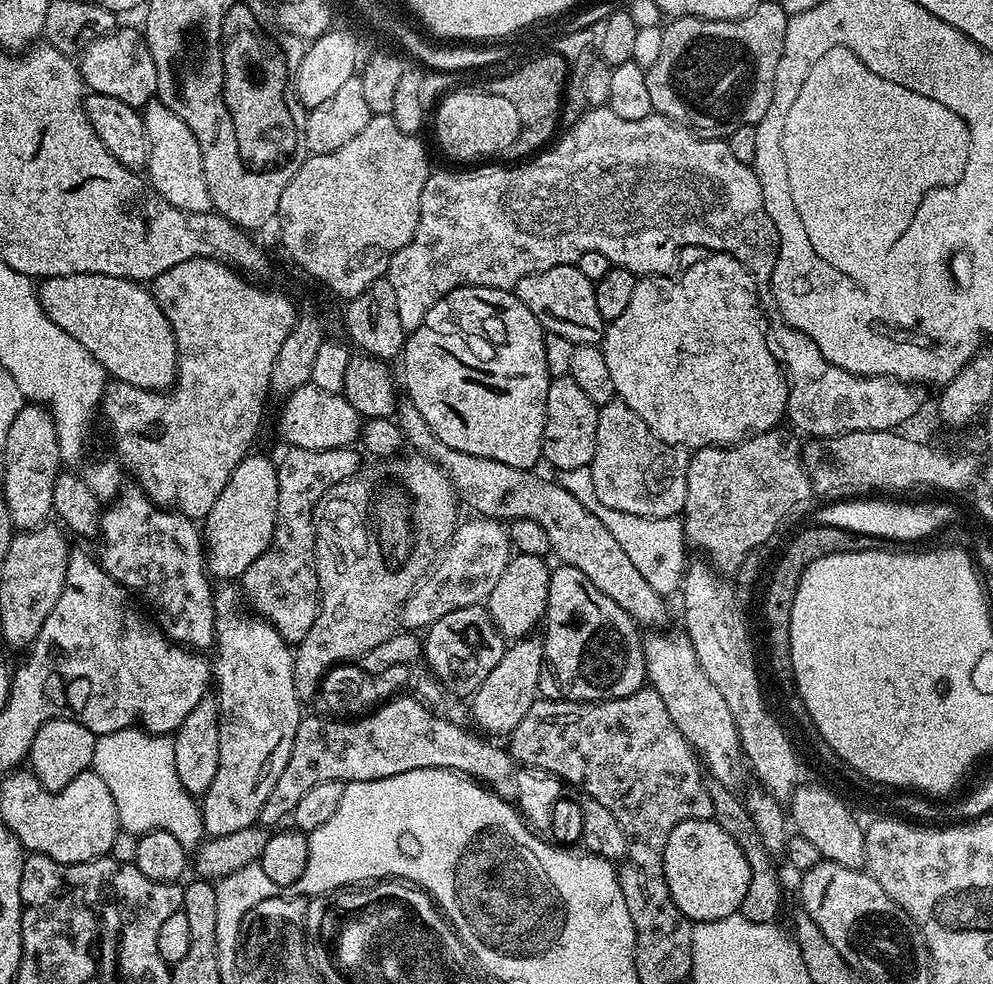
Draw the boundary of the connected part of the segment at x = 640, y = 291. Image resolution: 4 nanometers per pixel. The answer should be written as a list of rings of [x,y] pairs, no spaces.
[[[685,248],[679,253],[678,260],[681,265],[692,265],[684,269],[681,267],[675,274],[637,279],[634,295],[631,296],[625,312],[605,327],[602,347],[606,366],[610,370],[610,379],[616,387],[617,397],[623,400],[626,406],[630,406],[630,410],[634,410],[634,414],[638,414],[638,418],[642,418],[642,422],[646,422],[646,426],[650,426],[650,430],[654,430],[654,434],[658,434],[658,438],[662,438],[665,444],[675,444],[685,450],[740,444],[751,436],[757,436],[777,427],[785,419],[788,410],[788,378],[784,374],[780,361],[776,359],[768,345],[766,324],[760,311],[760,296],[756,293],[756,283],[751,274],[742,266],[742,262],[738,262],[725,252]]]

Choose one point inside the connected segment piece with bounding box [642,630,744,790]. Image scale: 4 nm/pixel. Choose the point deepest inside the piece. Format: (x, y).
(672, 669)

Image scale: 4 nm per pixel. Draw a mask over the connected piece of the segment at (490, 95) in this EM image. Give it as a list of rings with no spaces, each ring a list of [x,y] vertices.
[[[477,90],[477,92],[452,92],[444,101],[442,100],[435,109],[434,120],[436,116],[436,140],[446,155],[453,156],[456,160],[480,162],[483,161],[480,160],[483,156],[499,157],[506,150],[506,146],[510,146],[510,142],[514,142],[514,138],[518,138],[522,127],[518,118],[518,110],[514,110],[514,105],[506,102],[506,98],[496,96],[493,92]]]

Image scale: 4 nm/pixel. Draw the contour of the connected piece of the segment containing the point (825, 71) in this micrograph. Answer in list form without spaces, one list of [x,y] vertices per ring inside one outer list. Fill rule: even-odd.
[[[835,44],[810,66],[806,82],[802,82],[802,90],[798,90],[798,98],[794,106],[790,106],[790,114],[786,114],[786,126],[782,130],[782,154],[786,154],[786,171],[790,174],[790,194],[794,198],[798,218],[802,218],[802,226],[806,226],[806,238],[810,238],[810,246],[816,247],[821,258],[849,275],[854,282],[867,282],[868,276],[872,276],[872,264],[878,263],[889,245],[901,233],[906,233],[906,226],[910,226],[910,222],[914,222],[922,198],[926,198],[930,190],[944,188],[962,178],[971,145],[970,130],[964,119],[954,114],[954,110],[946,110],[942,102],[934,102],[934,98],[926,98],[926,94],[914,94],[914,90],[906,90],[906,86],[898,86],[898,82],[890,82],[890,78],[874,74],[856,57],[854,50],[846,50],[841,44]]]

